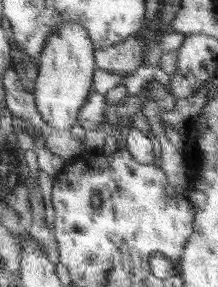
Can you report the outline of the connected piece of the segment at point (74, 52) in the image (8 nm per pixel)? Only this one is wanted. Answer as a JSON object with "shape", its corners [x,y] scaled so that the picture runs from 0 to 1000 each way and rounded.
{"shape":[[[294,77],[216,136],[193,199],[179,206],[174,265],[151,324],[170,383],[211,443],[294,456],[349,429],[349,401],[381,380],[376,366],[422,310],[431,160],[399,101],[367,77]]]}

